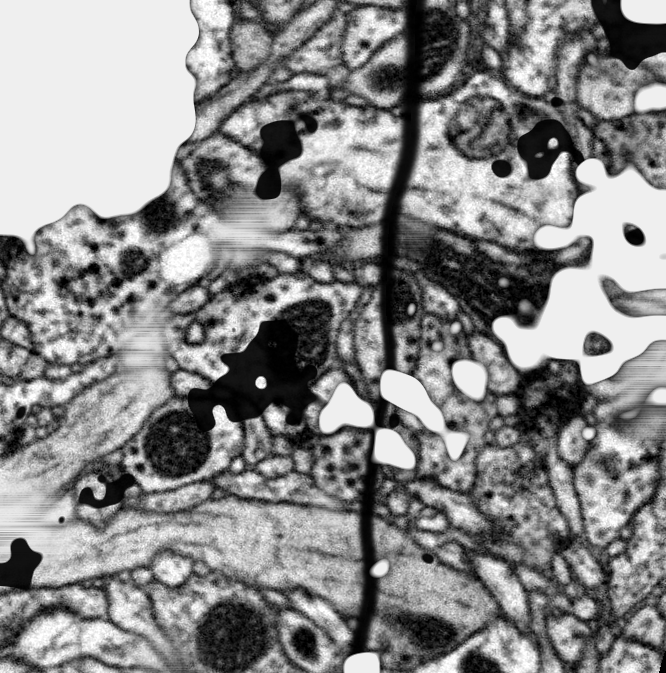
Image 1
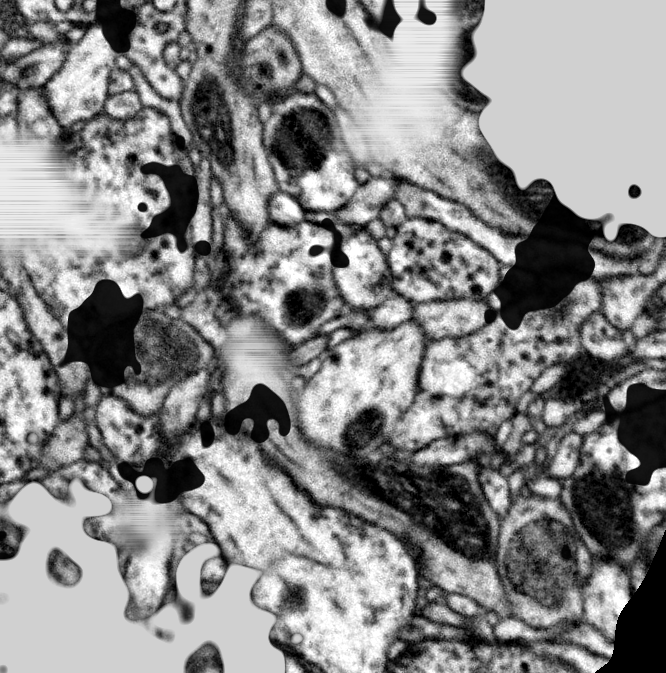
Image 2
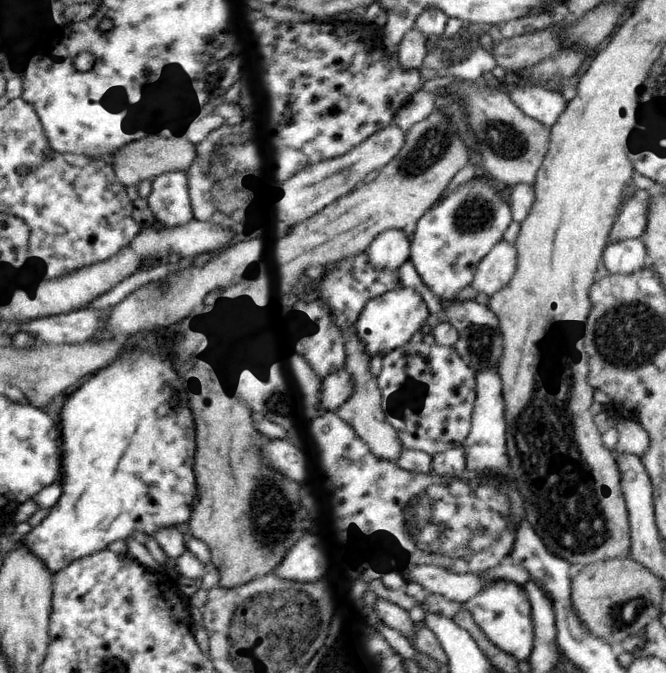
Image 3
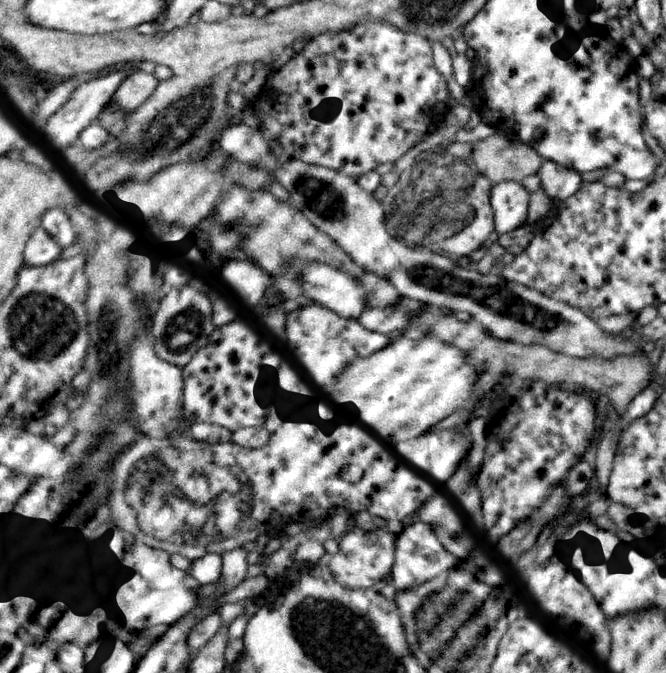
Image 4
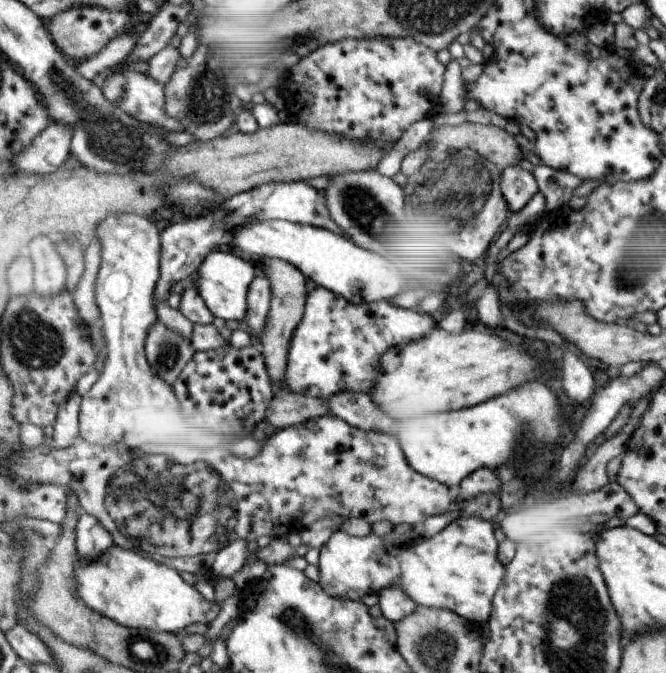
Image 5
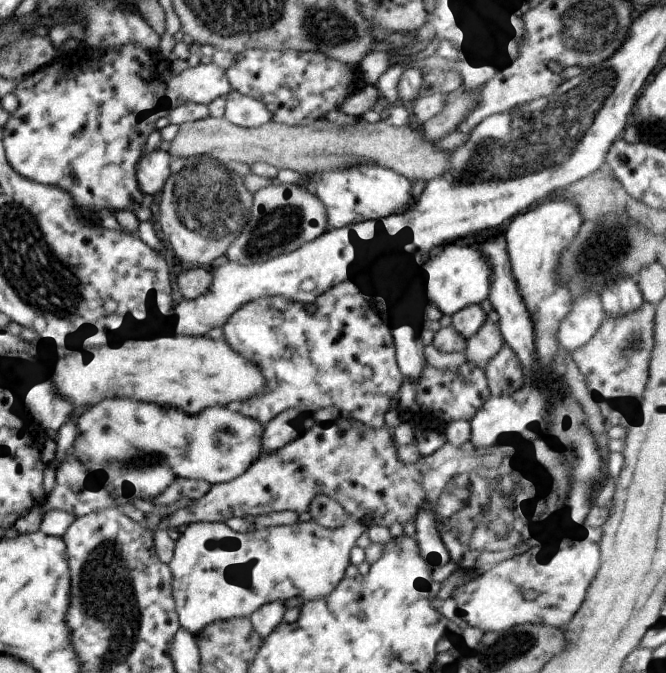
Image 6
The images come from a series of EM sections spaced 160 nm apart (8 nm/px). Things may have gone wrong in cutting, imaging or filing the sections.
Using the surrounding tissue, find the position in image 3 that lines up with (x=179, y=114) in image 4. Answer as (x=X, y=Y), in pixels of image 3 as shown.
(x=463, y=105)

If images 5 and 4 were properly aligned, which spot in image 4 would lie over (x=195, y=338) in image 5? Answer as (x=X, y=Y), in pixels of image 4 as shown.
(x=214, y=318)

